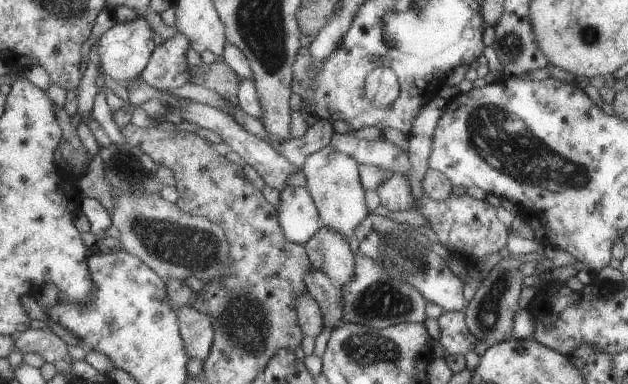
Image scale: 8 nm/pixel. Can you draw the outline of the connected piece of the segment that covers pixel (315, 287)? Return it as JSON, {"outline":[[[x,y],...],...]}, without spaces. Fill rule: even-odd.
{"outline":[[[315,269],[305,272],[303,284],[307,293],[317,302],[319,312],[323,317],[322,330],[315,336],[313,355],[321,357],[324,354],[328,330],[333,329],[341,321],[341,290],[321,270]]]}

